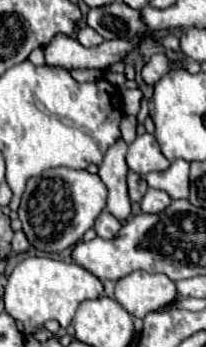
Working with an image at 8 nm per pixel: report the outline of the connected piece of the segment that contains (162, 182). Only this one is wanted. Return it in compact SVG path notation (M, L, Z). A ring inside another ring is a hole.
M178 159L166 171L148 173L146 181L150 187L166 191L172 199L184 199L188 197L188 191L190 191L188 163L184 159Z

